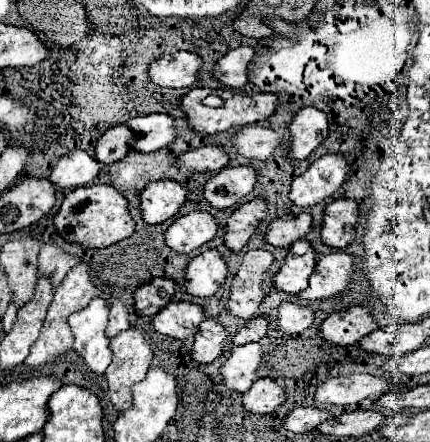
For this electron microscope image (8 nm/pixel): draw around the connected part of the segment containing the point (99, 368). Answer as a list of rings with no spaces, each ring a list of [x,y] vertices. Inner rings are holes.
[[[92,299],[88,307],[68,317],[74,335],[74,351],[84,359],[86,369],[94,375],[104,375],[110,365],[108,337],[104,335],[110,305],[104,299]]]

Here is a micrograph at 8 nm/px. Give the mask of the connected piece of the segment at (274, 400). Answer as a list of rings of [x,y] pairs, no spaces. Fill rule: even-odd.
[[[258,379],[252,387],[242,395],[242,407],[250,413],[272,413],[286,399],[286,391],[272,379]]]

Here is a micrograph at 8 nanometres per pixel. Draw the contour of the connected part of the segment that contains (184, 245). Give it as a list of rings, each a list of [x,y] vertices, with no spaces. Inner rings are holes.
[[[206,211],[178,217],[166,231],[166,245],[176,253],[190,253],[216,235],[216,219]]]

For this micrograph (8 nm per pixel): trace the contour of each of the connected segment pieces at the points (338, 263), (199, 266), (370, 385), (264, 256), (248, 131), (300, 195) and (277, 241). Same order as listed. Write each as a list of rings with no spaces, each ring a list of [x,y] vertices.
[[[342,251],[324,255],[318,259],[314,273],[310,275],[310,285],[306,291],[298,293],[298,299],[314,301],[328,299],[350,285],[354,273],[354,257]]]
[[[210,249],[190,259],[184,275],[186,275],[186,281],[182,285],[184,293],[192,297],[210,297],[226,281],[228,265],[224,263],[218,251]]]
[[[340,375],[334,379],[326,379],[318,385],[314,401],[320,405],[344,405],[344,407],[358,407],[364,399],[378,399],[390,385],[386,379],[374,375]]]
[[[264,249],[248,251],[242,255],[242,263],[230,283],[230,297],[226,303],[230,315],[236,315],[240,319],[250,319],[256,315],[264,299],[262,275],[270,269],[272,263],[272,253]]]
[[[246,125],[238,129],[230,141],[246,159],[268,159],[280,147],[280,135],[260,125]]]
[[[322,155],[290,185],[288,199],[298,207],[310,207],[332,197],[348,175],[348,163],[344,155]]]
[[[302,211],[300,215],[284,215],[274,219],[268,225],[268,231],[264,235],[264,241],[274,247],[290,247],[290,243],[302,239],[312,225],[312,215]]]

